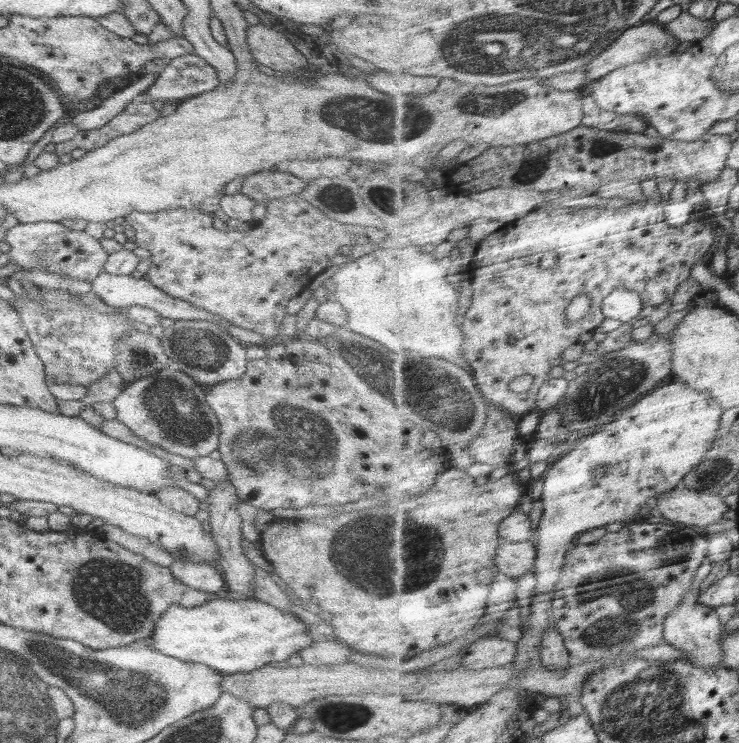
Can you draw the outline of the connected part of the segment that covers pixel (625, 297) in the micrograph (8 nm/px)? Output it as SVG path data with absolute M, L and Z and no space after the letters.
M616 289L603 302L604 317L623 322L635 321L644 308L646 305L642 295L630 289Z

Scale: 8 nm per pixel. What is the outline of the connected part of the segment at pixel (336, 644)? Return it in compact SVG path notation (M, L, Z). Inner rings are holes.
M341 640L313 641L308 648L303 648L298 654L304 664L312 666L336 665L347 662L350 648L346 648L346 646L346 644L342 644Z

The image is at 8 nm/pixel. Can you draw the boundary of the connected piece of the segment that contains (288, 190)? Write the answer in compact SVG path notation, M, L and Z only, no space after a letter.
M270 169L263 173L247 175L240 186L240 193L255 200L255 204L267 205L271 200L302 192L306 185L307 182L286 169L282 171Z

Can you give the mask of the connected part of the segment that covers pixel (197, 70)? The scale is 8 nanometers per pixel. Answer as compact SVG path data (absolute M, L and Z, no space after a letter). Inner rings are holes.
M196 54L172 59L163 69L154 85L146 90L150 95L148 102L158 99L181 101L215 90L220 85L214 67Z

